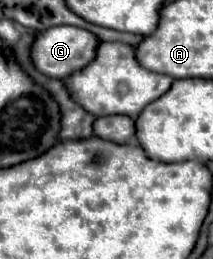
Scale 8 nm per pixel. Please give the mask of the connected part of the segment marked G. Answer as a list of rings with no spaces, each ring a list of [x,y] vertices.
[[[50,27],[44,33],[38,33],[36,43],[32,45],[32,59],[34,59],[34,65],[38,67],[40,73],[44,73],[48,77],[56,77],[56,79],[66,79],[74,71],[80,71],[94,61],[98,45],[100,45],[100,39],[86,29]]]

